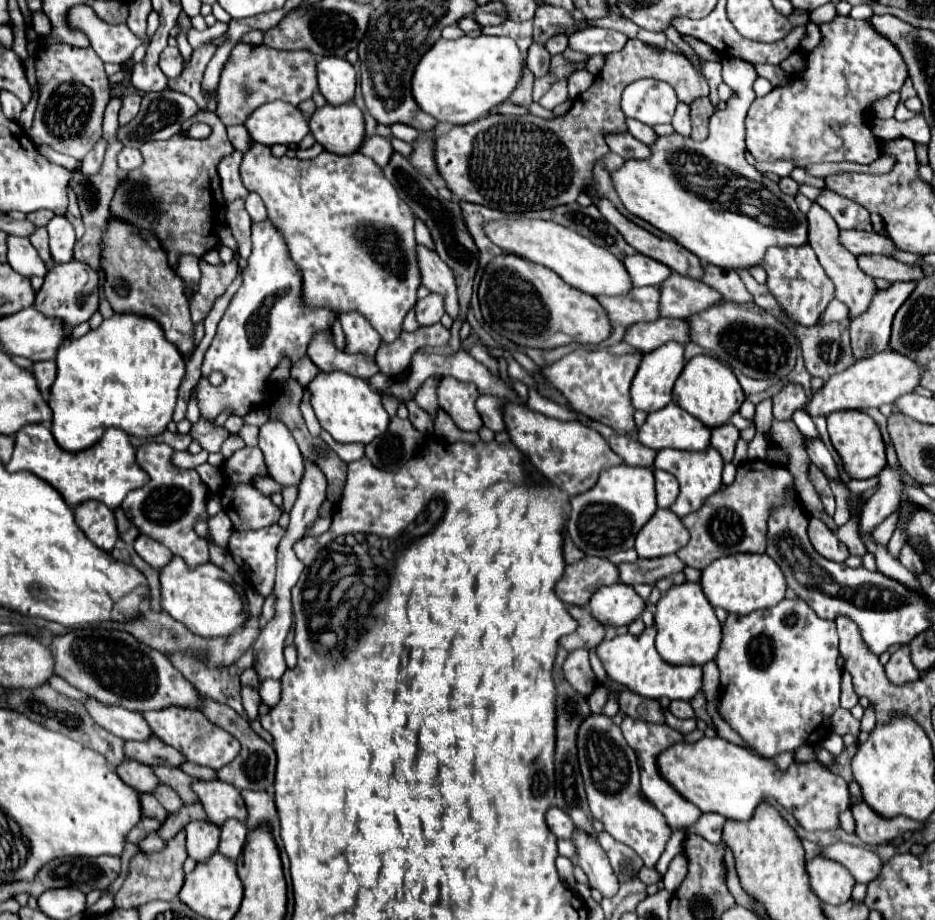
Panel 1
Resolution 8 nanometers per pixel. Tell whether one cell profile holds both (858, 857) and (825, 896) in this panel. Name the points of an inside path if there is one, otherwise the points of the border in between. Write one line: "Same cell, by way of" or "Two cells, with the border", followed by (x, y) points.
Two cells, with the border (821, 855), (846, 867), (854, 877), (855, 883)

